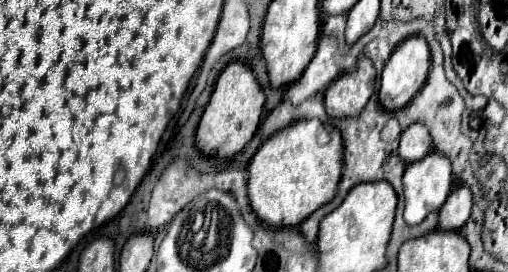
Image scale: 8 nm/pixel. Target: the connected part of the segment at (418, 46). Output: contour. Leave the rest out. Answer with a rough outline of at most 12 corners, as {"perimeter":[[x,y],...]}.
{"perimeter":[[423,35],[407,37],[381,73],[379,101],[405,107],[431,65]]}

